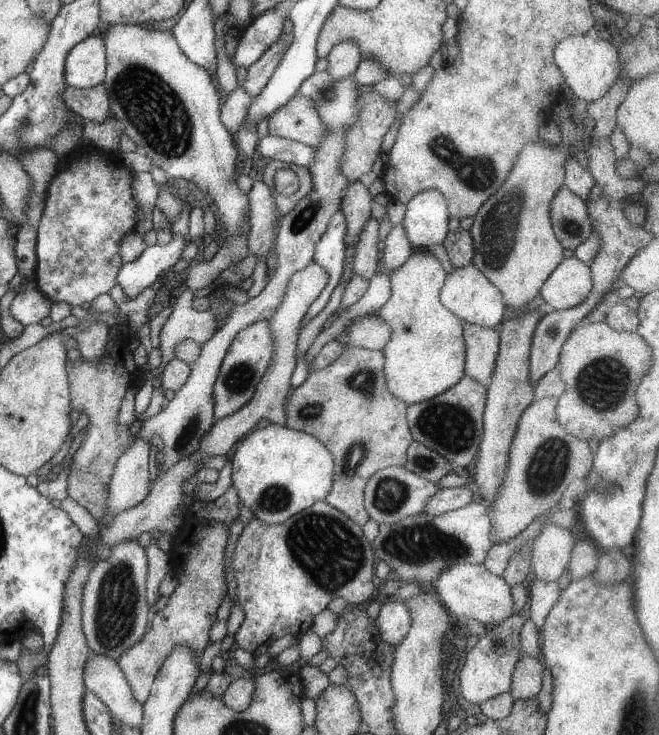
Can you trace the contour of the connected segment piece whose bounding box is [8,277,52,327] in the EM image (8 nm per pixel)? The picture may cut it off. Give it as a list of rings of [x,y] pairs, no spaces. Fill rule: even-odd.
[[[26,277],[21,292],[17,292],[8,307],[13,320],[23,327],[39,323],[43,317],[48,316],[52,302],[36,288],[33,277]]]

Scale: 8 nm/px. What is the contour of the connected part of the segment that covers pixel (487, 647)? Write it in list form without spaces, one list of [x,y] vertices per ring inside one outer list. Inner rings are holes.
[[[524,613],[511,614],[501,624],[494,625],[479,636],[475,645],[467,652],[459,672],[459,690],[466,701],[480,706],[487,699],[510,690],[513,670],[521,656],[519,632],[525,617]]]

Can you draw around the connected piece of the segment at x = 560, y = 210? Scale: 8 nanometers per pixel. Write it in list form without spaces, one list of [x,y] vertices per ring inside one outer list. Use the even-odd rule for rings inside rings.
[[[561,186],[549,206],[551,227],[564,251],[573,251],[585,242],[591,233],[586,203]]]

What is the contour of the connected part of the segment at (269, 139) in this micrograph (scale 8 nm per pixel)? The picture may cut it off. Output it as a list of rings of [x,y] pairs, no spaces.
[[[271,135],[261,138],[257,142],[255,151],[257,154],[261,154],[262,158],[282,161],[303,168],[309,168],[313,163],[313,156],[315,156],[315,150],[309,146]]]

